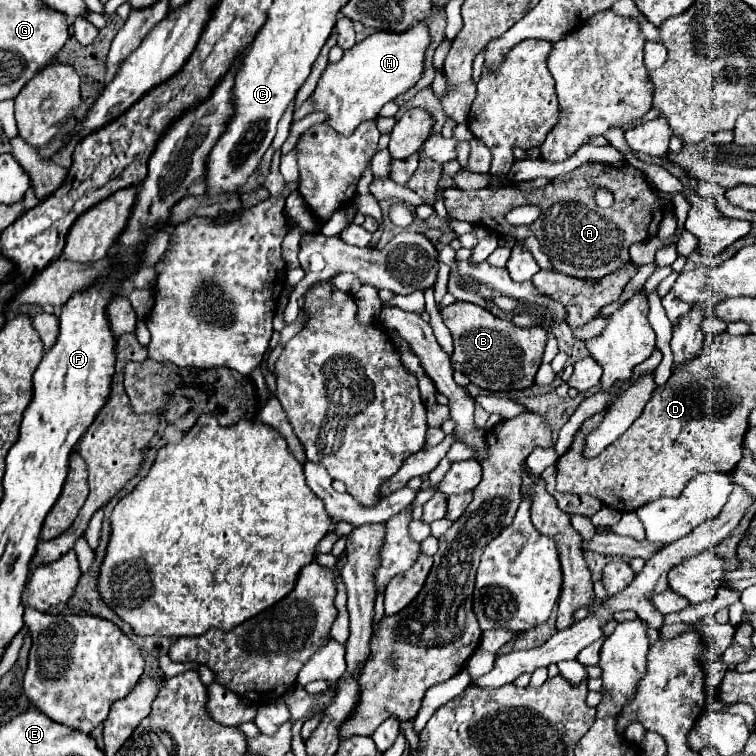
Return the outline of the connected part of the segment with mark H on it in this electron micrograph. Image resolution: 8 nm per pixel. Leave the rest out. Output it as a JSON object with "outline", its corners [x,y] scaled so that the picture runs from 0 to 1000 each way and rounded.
{"outline":[[[553,29],[529,45],[497,42],[481,50],[476,58],[458,66],[450,82],[434,85],[410,127],[415,143],[437,153],[434,164],[447,177],[463,180],[479,161],[495,159],[511,135],[524,132],[558,103],[566,58],[569,37],[563,29]]]}

